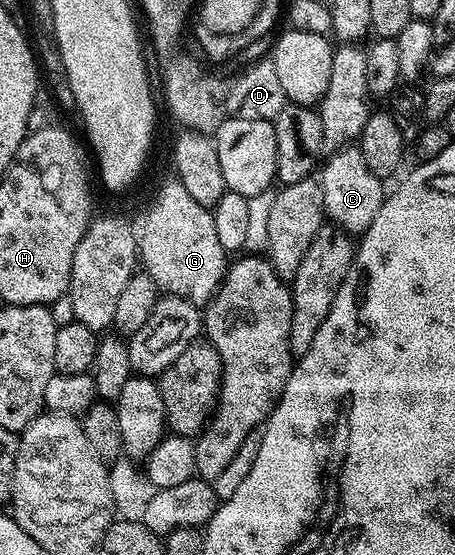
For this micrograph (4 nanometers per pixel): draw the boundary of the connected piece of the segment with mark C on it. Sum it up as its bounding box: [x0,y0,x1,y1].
[318,147,386,235]

